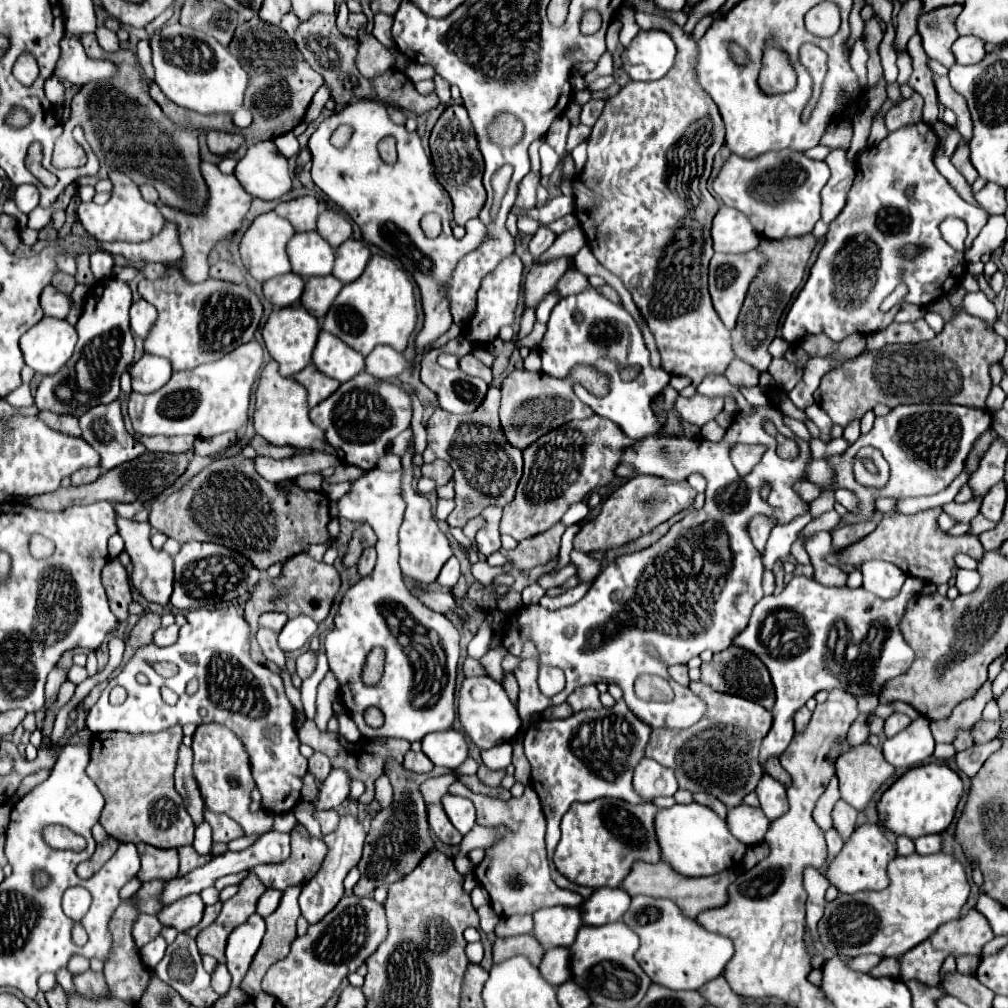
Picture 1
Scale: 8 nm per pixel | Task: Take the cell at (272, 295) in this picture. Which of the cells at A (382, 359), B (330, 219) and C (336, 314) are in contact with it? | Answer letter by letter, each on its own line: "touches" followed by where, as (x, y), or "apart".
A: apart
B: apart
C: apart

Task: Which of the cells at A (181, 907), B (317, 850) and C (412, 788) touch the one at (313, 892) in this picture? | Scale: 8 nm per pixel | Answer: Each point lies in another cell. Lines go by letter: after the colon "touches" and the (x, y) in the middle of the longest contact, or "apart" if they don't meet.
A: apart
B: touches (320, 865)
C: touches (362, 849)

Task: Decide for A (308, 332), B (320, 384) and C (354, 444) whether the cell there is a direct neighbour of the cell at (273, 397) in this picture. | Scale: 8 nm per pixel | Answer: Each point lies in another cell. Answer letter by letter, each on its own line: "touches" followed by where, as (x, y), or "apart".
A: touches (277, 369)
B: touches (305, 389)
C: touches (321, 430)

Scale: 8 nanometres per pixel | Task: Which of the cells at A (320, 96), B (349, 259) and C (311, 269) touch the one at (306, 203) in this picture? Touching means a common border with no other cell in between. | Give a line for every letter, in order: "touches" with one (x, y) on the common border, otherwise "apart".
A: apart
B: apart
C: touches (305, 230)

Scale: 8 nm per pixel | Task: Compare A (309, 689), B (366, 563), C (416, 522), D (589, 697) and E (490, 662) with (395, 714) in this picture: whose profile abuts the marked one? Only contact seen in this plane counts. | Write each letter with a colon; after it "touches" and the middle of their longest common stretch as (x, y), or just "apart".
A: touches (327, 660)
B: touches (374, 565)
C: touches (401, 524)
D: apart
E: apart

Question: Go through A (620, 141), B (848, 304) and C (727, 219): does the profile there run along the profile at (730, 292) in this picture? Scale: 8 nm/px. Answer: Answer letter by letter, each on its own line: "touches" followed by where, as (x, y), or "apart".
A: touches (712, 303)
B: apart
C: touches (734, 253)

